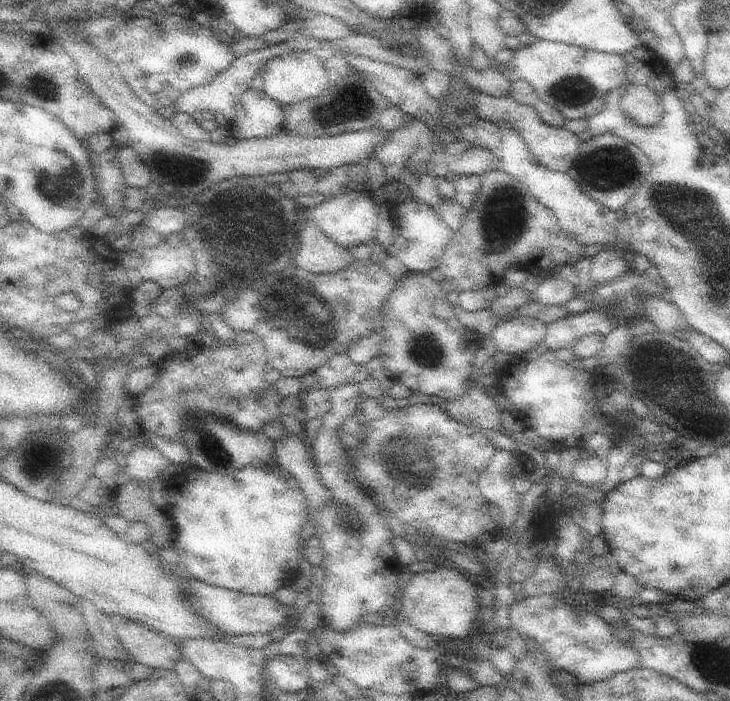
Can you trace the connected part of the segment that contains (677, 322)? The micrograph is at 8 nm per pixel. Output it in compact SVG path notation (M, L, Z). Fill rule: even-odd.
M648 296L644 300L645 314L648 318L662 330L672 336L676 336L683 341L688 340L693 328L686 322L682 312L671 301L662 296Z

